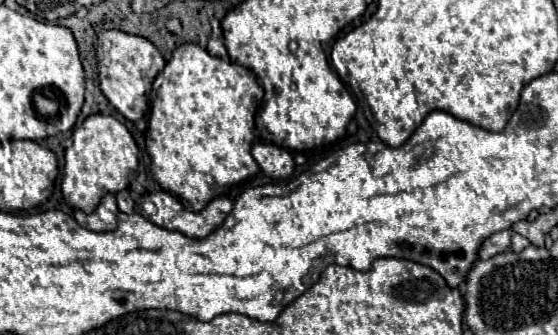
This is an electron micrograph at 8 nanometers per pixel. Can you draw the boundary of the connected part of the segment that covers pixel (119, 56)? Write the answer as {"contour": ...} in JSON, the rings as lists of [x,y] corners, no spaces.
{"contour":[[[110,29],[110,31],[102,31],[98,35],[96,57],[98,57],[98,73],[100,73],[102,93],[126,119],[130,119],[130,121],[142,119],[150,109],[152,79],[166,65],[160,51],[144,37]]]}

